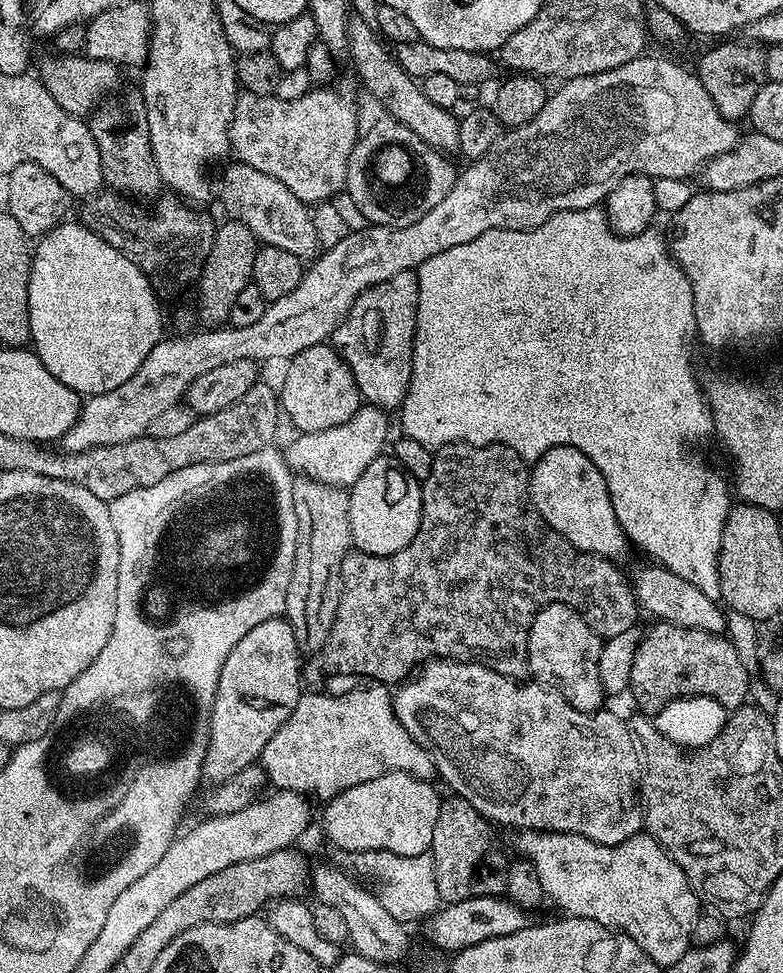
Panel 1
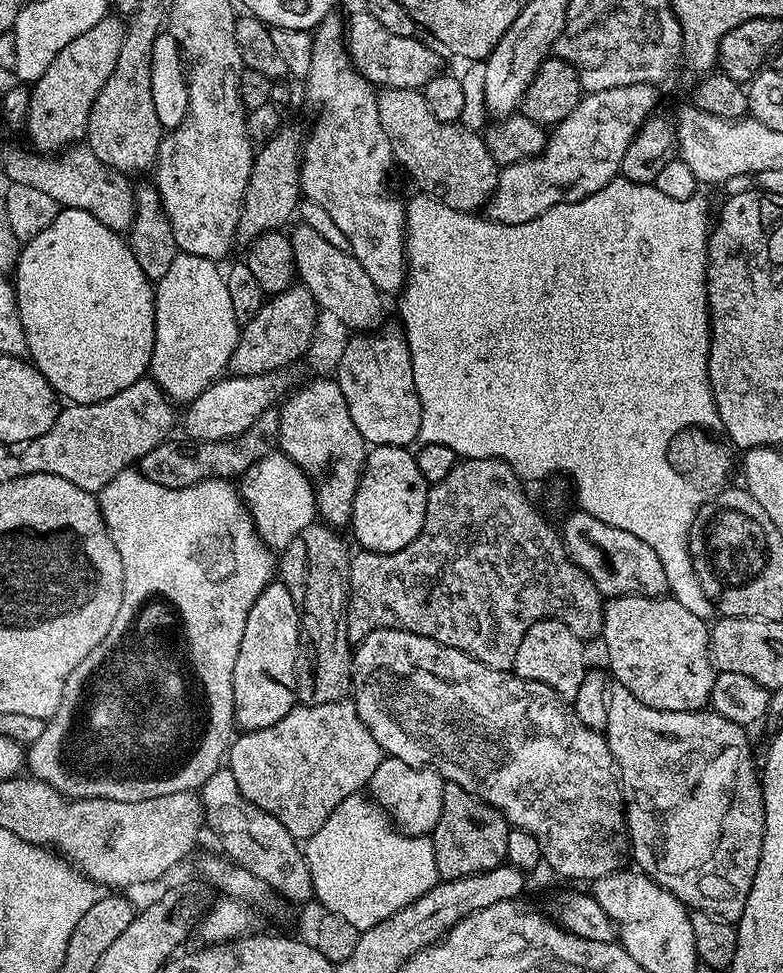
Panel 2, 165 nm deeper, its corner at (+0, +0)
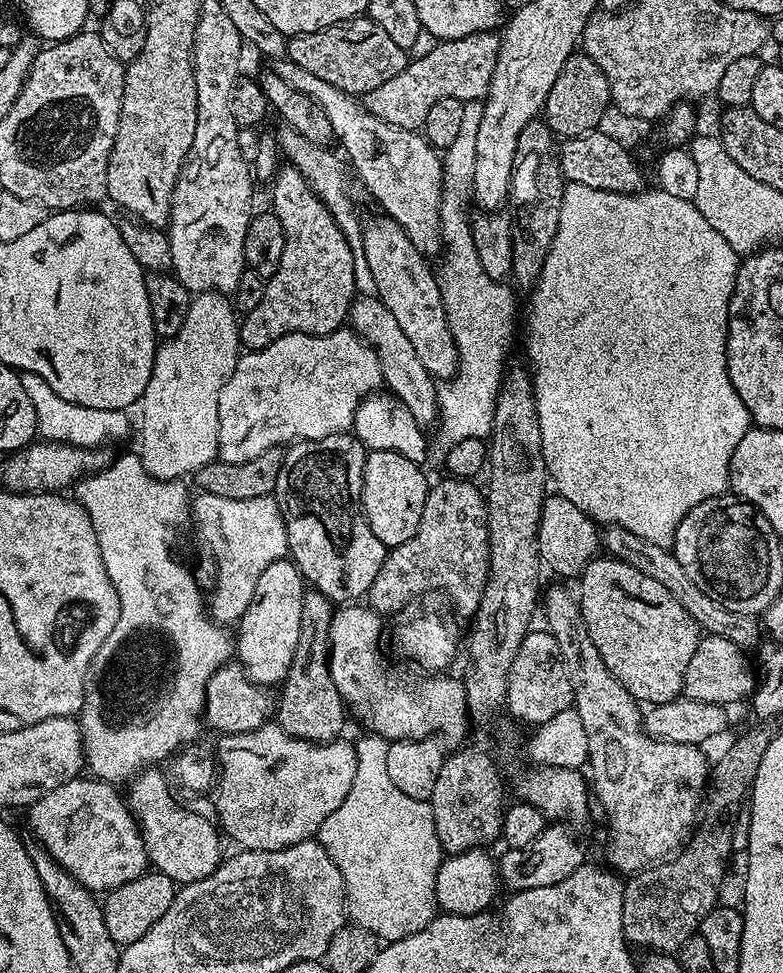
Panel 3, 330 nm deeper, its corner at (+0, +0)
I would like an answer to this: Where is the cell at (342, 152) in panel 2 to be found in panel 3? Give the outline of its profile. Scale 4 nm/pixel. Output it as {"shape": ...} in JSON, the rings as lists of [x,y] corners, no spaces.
{"shape":[[[389,218],[384,222],[363,225],[364,257],[374,278],[375,295],[379,296],[386,310],[394,314],[398,326],[406,333],[418,358],[422,358],[422,366],[426,366],[428,373],[434,378],[451,378],[456,375],[460,359],[448,329],[437,273],[433,265],[432,268],[428,265],[429,257],[415,248],[402,226]]]}

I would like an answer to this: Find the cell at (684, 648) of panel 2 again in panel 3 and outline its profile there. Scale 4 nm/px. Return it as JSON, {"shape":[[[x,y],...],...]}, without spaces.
{"shape":[[[600,559],[591,560],[580,573],[578,599],[582,618],[586,618],[586,630],[590,630],[590,638],[598,646],[606,670],[645,705],[677,699],[684,691],[686,666],[694,658],[701,629],[662,582],[654,582],[654,578],[621,560]]]}

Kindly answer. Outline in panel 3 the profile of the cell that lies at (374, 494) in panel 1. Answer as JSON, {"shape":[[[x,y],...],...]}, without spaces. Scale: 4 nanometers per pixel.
{"shape":[[[390,450],[369,451],[364,457],[360,506],[364,509],[370,530],[374,530],[374,535],[389,550],[402,542],[410,542],[418,530],[418,522],[422,522],[422,506],[426,506],[430,487],[424,470],[421,465],[410,462],[410,458],[402,458],[402,454],[394,454]]]}

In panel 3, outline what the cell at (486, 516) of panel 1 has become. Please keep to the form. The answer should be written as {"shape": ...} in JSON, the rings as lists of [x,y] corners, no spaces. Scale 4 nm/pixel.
{"shape":[[[443,478],[431,485],[426,498],[426,506],[422,506],[422,522],[418,522],[418,530],[410,542],[402,542],[389,551],[382,562],[382,570],[368,590],[367,607],[381,614],[400,612],[407,604],[415,602],[419,596],[427,594],[431,588],[437,588],[448,595],[450,603],[456,607],[460,616],[475,617],[484,587],[488,581],[488,506],[483,491],[475,488],[468,478]]]}

